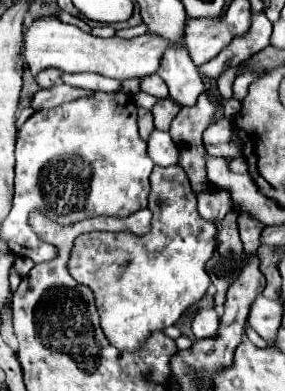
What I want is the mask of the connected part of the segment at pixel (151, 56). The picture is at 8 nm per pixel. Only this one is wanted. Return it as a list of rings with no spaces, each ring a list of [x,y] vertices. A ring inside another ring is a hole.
[[[55,16],[33,20],[25,28],[25,60],[29,70],[39,74],[45,68],[59,68],[63,72],[95,72],[101,76],[127,80],[155,74],[159,60],[167,48],[167,42],[155,34],[143,34],[131,40],[125,38],[95,38],[77,26],[65,24]]]

